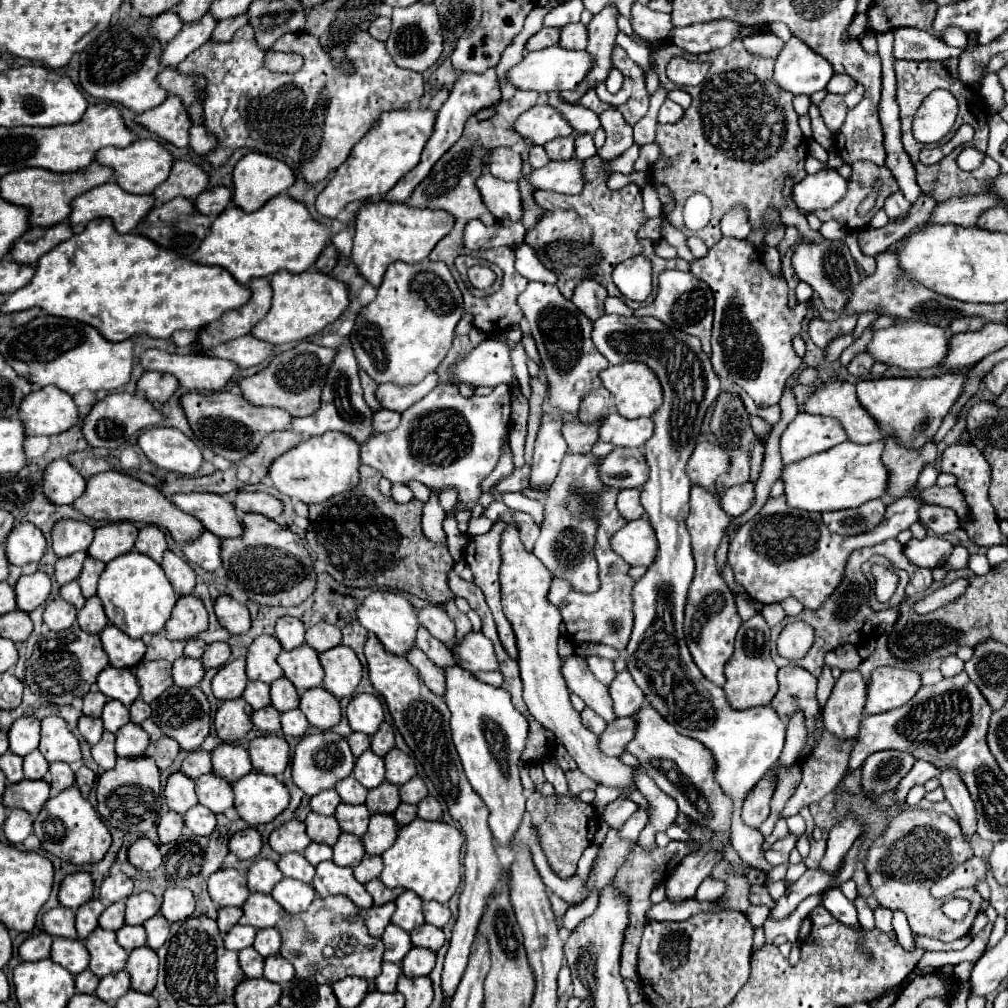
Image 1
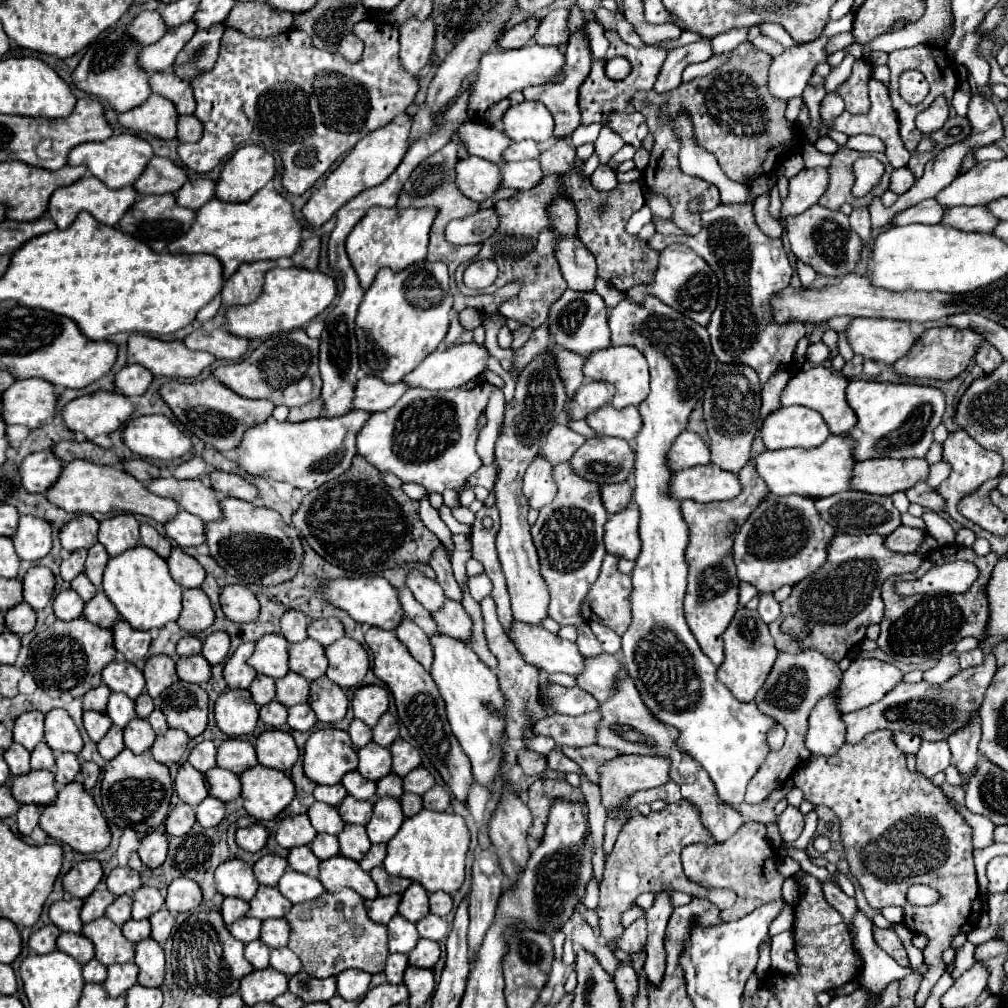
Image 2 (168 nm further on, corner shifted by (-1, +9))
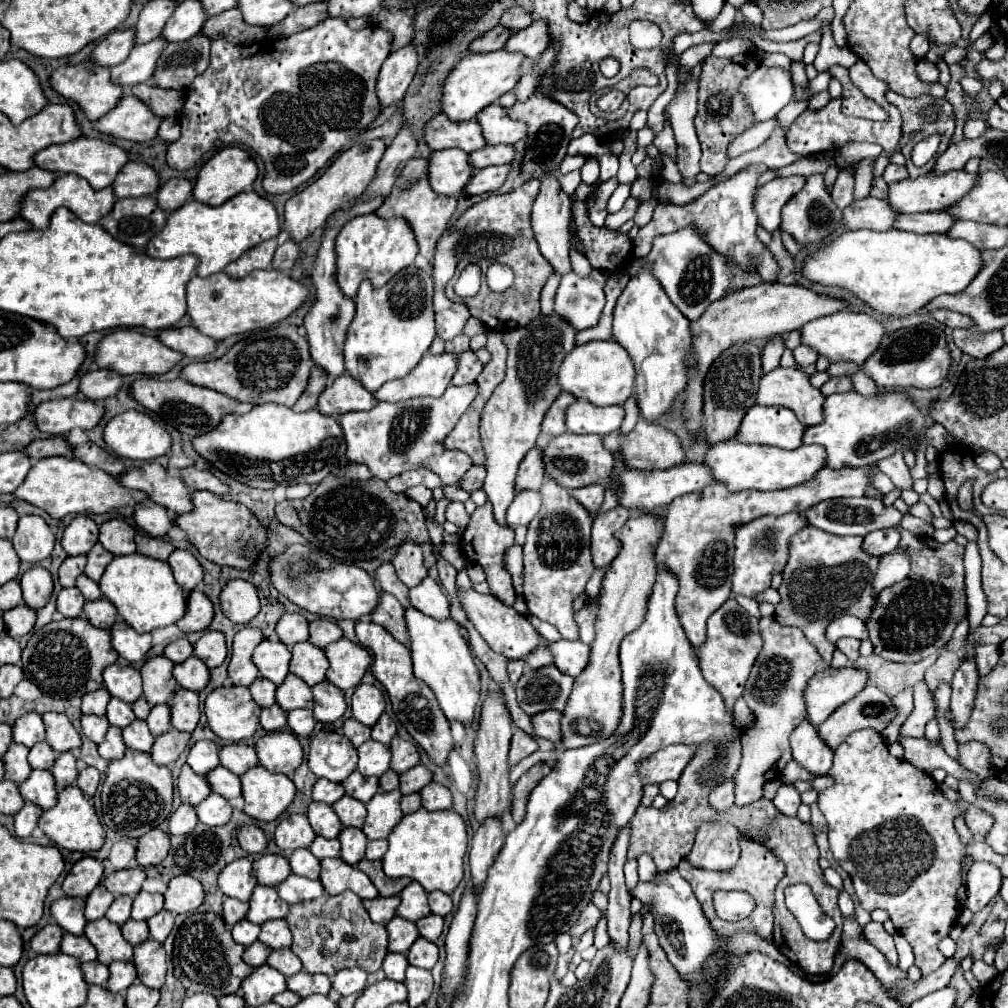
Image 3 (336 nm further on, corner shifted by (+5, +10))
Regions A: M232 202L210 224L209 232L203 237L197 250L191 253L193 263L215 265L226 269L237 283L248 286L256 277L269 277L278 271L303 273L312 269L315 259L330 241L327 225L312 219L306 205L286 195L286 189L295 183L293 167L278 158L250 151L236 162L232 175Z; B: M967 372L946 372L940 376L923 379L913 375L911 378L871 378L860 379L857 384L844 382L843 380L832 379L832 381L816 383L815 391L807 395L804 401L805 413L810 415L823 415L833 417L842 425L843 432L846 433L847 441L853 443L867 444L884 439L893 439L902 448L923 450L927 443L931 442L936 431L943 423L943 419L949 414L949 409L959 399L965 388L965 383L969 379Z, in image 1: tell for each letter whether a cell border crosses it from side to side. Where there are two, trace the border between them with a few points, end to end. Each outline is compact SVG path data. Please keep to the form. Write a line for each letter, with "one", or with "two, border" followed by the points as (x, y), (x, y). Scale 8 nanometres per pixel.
A: two, border (285, 192), (282, 191), (272, 196), (250, 212), (235, 204), (231, 204)
B: two, border (855, 384), (855, 397), (858, 403), (877, 426), (878, 432), (884, 438)

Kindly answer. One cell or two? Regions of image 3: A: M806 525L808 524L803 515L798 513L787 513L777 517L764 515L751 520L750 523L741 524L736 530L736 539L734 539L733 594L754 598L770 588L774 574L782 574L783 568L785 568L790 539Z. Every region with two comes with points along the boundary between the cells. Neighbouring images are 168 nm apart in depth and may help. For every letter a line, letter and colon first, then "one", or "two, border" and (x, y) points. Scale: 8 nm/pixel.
A: one

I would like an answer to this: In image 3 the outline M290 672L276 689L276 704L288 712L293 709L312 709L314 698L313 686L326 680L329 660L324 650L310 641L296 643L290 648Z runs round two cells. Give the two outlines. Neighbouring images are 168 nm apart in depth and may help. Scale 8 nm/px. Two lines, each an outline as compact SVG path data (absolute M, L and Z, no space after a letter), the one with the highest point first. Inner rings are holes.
M304 641L296 643L290 651L292 656L289 670L291 673L303 679L312 688L326 680L330 663L323 649L311 644L310 641Z
M289 672L282 685L277 686L276 704L286 712L301 708L313 710L312 687L309 687L297 675Z

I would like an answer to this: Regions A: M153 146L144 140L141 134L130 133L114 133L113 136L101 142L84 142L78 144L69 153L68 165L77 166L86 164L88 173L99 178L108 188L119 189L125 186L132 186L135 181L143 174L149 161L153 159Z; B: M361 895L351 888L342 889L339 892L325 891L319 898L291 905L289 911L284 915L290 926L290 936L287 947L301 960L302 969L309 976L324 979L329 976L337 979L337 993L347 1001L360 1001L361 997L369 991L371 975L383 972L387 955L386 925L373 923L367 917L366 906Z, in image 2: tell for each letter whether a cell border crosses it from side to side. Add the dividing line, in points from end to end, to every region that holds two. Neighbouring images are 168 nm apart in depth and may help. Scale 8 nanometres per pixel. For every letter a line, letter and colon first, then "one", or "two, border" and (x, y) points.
A: one
B: two, border (371, 974), (362, 969), (350, 968), (343, 969), (336, 977)

